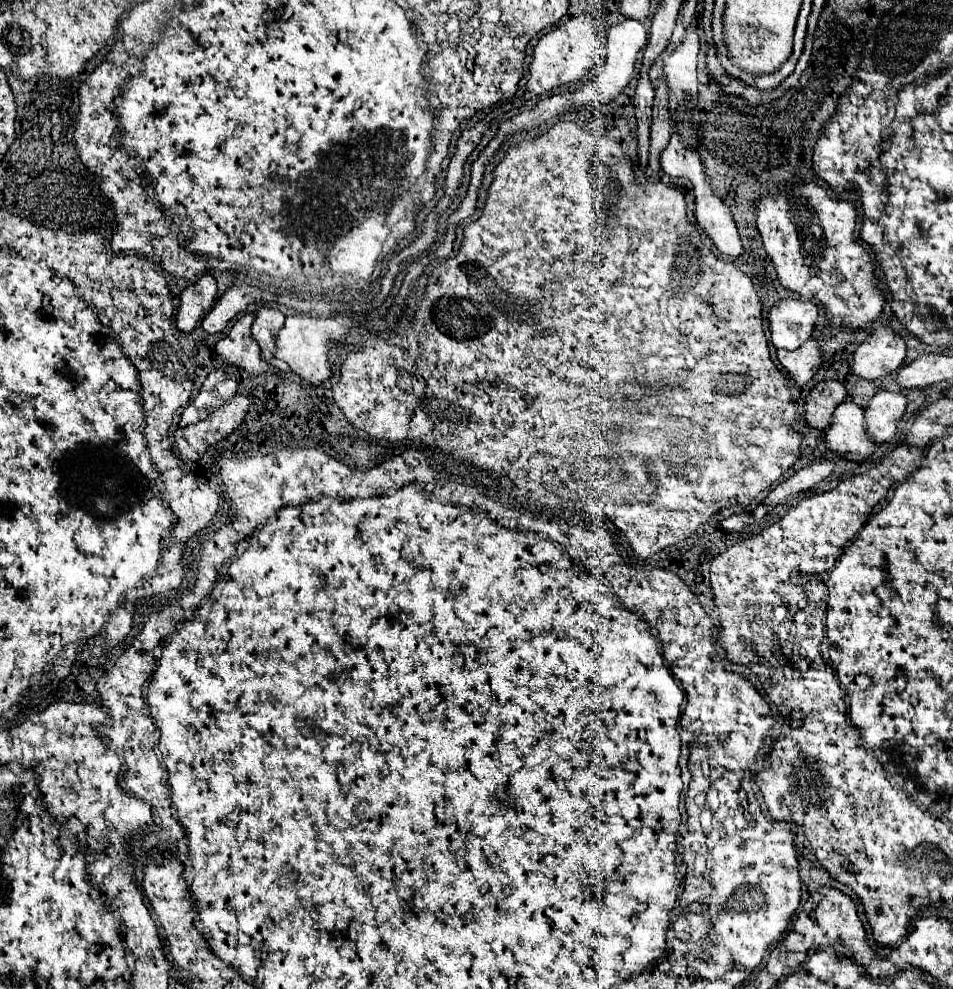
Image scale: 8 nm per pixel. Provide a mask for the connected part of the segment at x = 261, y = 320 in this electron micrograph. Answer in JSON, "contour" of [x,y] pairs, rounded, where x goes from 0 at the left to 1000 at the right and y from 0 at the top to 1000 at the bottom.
{"contour":[[[275,309],[271,315],[269,315],[269,324],[264,328],[264,340],[269,342],[273,354],[275,354],[275,360],[281,368],[285,368],[288,372],[296,374],[296,376],[302,376],[302,370],[294,364],[288,362],[288,354],[290,354],[290,340],[292,336],[296,334],[298,330],[298,317],[294,317],[290,311],[281,311],[281,309]]]}

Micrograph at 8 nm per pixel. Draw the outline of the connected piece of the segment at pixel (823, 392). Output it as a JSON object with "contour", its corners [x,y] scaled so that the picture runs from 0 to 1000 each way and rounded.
{"contour":[[[879,384],[858,386],[846,402],[846,427],[858,435],[869,433],[877,411],[888,402],[890,402],[890,394],[886,386]]]}

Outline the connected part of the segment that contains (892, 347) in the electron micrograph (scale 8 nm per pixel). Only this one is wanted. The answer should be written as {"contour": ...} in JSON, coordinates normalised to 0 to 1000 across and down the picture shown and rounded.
{"contour":[[[917,326],[909,344],[898,352],[894,378],[921,384],[940,376],[951,362],[951,346],[932,328]]]}

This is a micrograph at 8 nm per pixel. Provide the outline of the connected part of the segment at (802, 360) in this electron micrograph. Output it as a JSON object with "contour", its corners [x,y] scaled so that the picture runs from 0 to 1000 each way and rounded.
{"contour":[[[850,342],[846,348],[842,348],[837,354],[816,354],[816,364],[818,368],[827,374],[827,378],[835,384],[835,388],[846,388],[852,384],[856,374],[863,368],[863,352],[858,344]]]}

